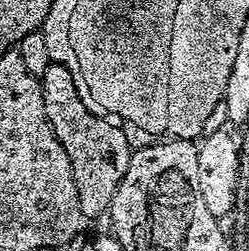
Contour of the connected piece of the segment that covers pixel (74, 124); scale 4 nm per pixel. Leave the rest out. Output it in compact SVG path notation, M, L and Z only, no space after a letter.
M53 62L50 68L46 68L40 87L42 104L46 104L46 120L50 120L50 128L54 128L54 136L58 136L58 144L62 144L74 172L74 188L78 188L81 215L85 219L107 215L111 211L114 194L122 184L122 176L126 176L126 168L130 168L133 148L129 136L117 123L93 117L93 109L82 102L76 75L62 64Z

